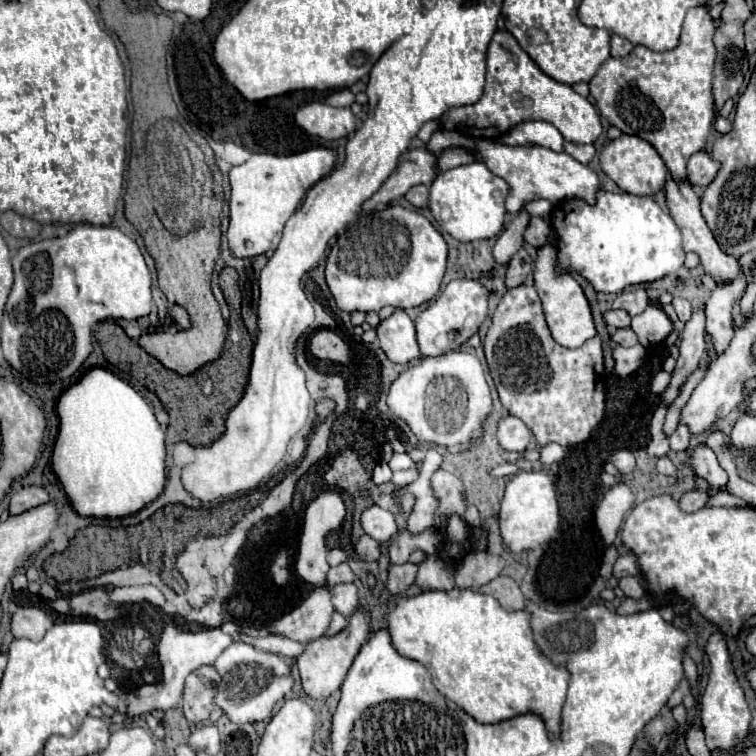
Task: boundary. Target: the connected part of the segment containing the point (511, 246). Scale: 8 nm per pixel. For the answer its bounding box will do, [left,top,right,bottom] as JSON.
[494,211,530,265]

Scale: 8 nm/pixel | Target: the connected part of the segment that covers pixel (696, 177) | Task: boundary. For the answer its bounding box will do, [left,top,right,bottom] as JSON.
[688,151,720,187]

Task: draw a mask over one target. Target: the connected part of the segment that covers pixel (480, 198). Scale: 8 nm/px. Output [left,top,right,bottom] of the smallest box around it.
[428,161,508,241]

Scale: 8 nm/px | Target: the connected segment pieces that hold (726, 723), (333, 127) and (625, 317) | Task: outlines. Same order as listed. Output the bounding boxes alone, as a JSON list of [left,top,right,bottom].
[[700,633,750,751],[294,101,356,141],[604,309,630,329]]

